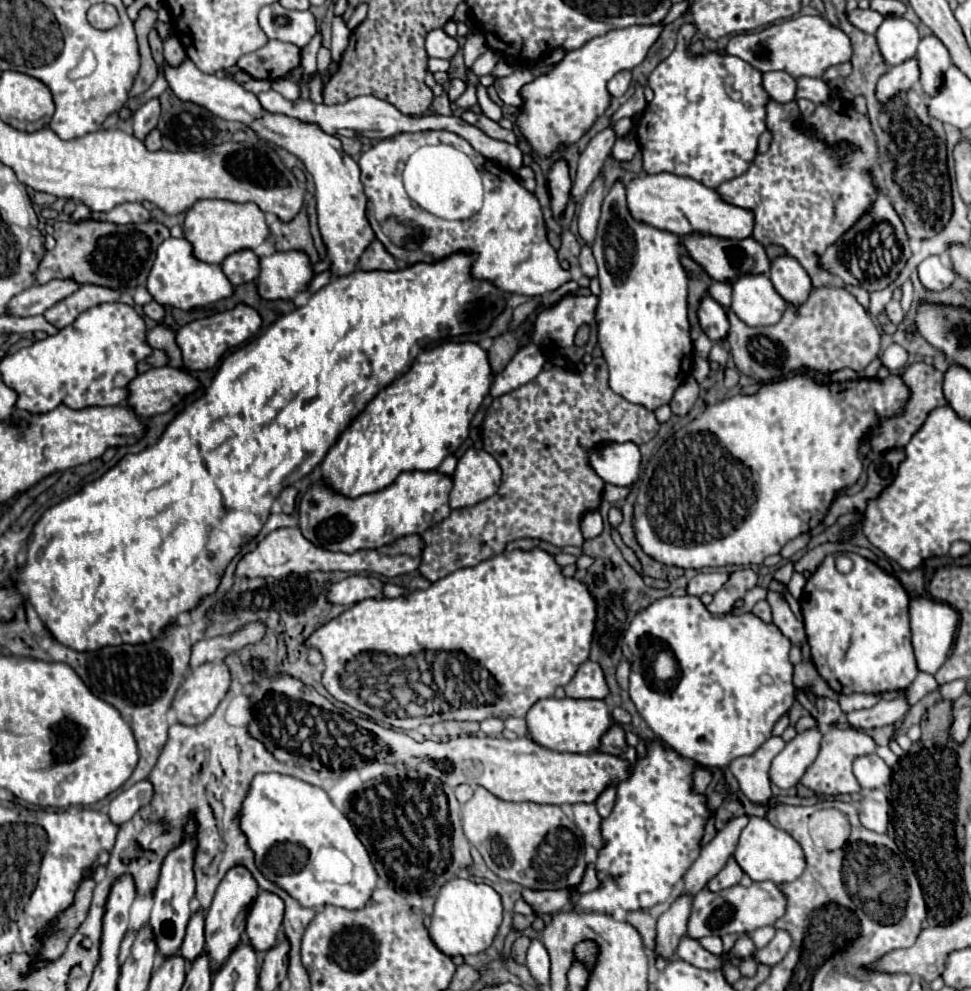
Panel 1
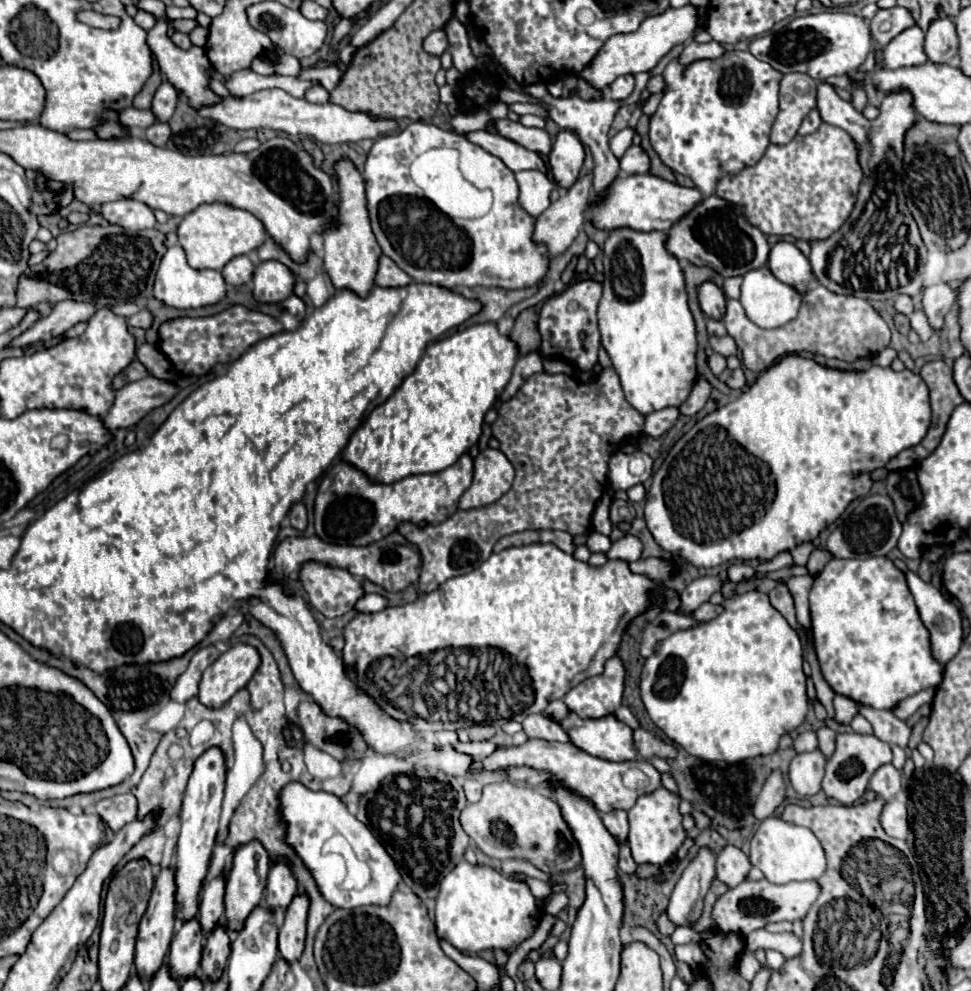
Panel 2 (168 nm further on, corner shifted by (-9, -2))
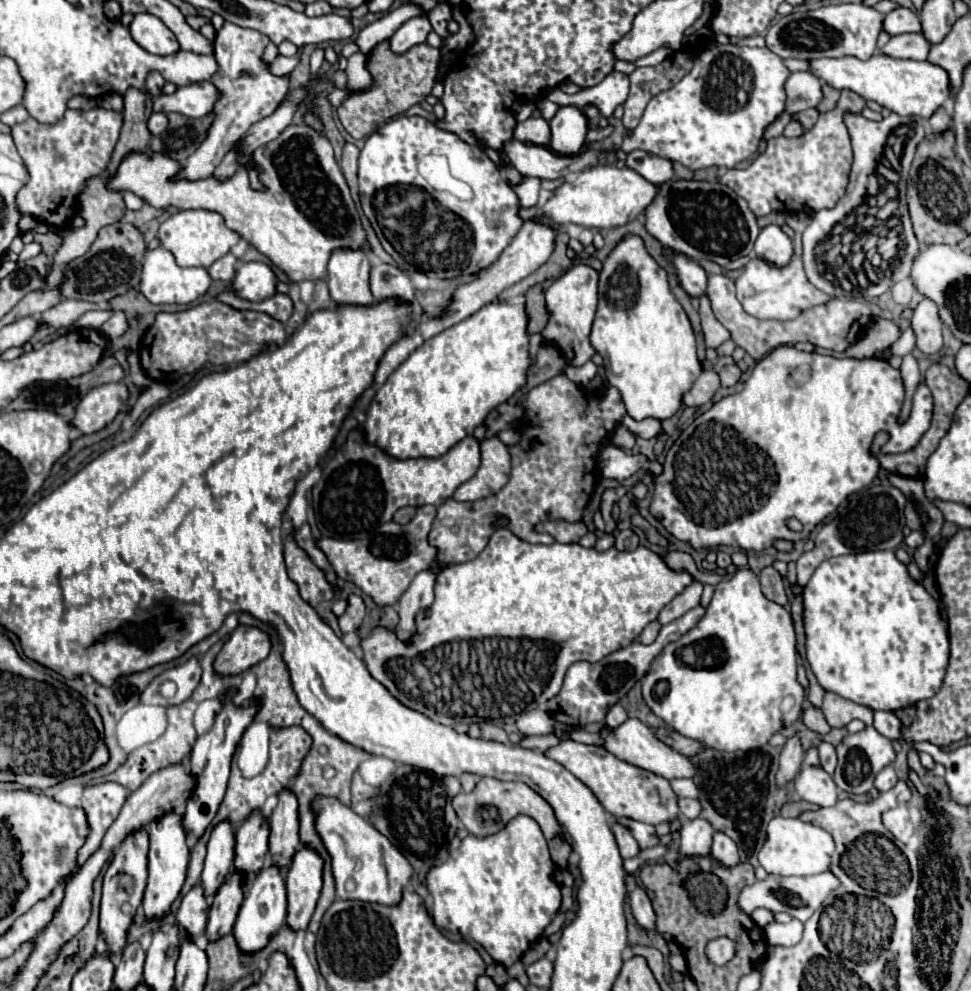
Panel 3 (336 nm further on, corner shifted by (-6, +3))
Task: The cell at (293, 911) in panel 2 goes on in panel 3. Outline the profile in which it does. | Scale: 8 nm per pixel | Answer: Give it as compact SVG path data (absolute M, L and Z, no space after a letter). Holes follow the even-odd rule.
M308 847L296 851L292 867L286 873L288 915L286 925L292 931L304 931L316 907L322 889L322 865L324 861Z

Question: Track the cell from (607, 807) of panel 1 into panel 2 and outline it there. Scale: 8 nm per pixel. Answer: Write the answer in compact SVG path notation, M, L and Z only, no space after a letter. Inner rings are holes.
M615 810L615 812L603 814L601 818L603 818L605 828L607 828L621 844L627 844L627 832L629 832L627 812L625 812L625 810Z

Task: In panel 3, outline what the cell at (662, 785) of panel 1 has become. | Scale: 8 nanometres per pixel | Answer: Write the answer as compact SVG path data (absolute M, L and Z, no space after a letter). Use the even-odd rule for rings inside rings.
M624 817L622 823L630 829L630 833L634 835L634 839L638 841L640 849L650 849L650 847L654 847L654 845L660 843L660 837L656 835L656 827L654 825L640 823L640 821L634 821L630 817Z

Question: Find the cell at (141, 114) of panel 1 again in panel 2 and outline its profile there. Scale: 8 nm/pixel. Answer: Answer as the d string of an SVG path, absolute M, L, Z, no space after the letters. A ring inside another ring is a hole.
M161 82L161 86L155 92L153 106L151 106L151 110L157 114L157 118L161 122L167 122L171 118L171 114L175 110L175 104L177 104L177 98L179 98L179 92L173 88L173 84Z

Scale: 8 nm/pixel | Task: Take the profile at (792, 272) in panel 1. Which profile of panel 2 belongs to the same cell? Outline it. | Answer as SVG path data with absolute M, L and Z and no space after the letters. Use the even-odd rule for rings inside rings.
M779 240L771 246L767 266L775 278L797 288L799 292L805 292L809 288L809 282L813 280L809 260L795 244L785 240Z

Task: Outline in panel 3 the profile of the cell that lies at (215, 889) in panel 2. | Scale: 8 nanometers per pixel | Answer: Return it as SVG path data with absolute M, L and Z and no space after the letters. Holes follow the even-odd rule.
M224 821L212 829L208 841L206 865L200 879L206 897L214 895L226 881L226 877L232 873L232 861L234 861L234 835L230 823Z

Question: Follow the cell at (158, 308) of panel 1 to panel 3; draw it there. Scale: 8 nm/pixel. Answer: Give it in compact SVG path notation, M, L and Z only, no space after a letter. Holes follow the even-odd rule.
M116 311L98 331L102 335L106 335L108 339L116 339L116 337L122 337L128 329L128 321L126 321L126 313L124 311Z

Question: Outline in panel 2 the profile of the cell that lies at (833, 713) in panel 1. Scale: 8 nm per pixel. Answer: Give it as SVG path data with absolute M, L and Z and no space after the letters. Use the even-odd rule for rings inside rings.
M821 728L817 732L817 738L819 738L819 750L823 752L823 756L831 758L831 754L835 750L835 732L829 728Z

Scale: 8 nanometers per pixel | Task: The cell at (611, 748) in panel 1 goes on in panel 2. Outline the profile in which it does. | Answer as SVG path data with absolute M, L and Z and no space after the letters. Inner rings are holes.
M645 728L635 730L635 748L639 750L643 760L651 760L651 758L675 760L677 756L677 748L673 744L667 744L655 732L645 730Z

